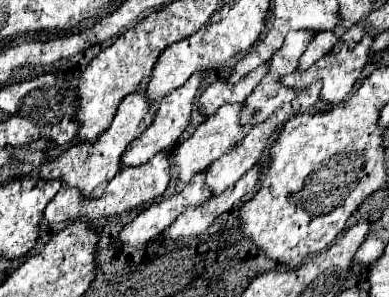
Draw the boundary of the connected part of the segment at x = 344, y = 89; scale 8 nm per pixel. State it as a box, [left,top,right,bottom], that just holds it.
[288,36,372,104]

